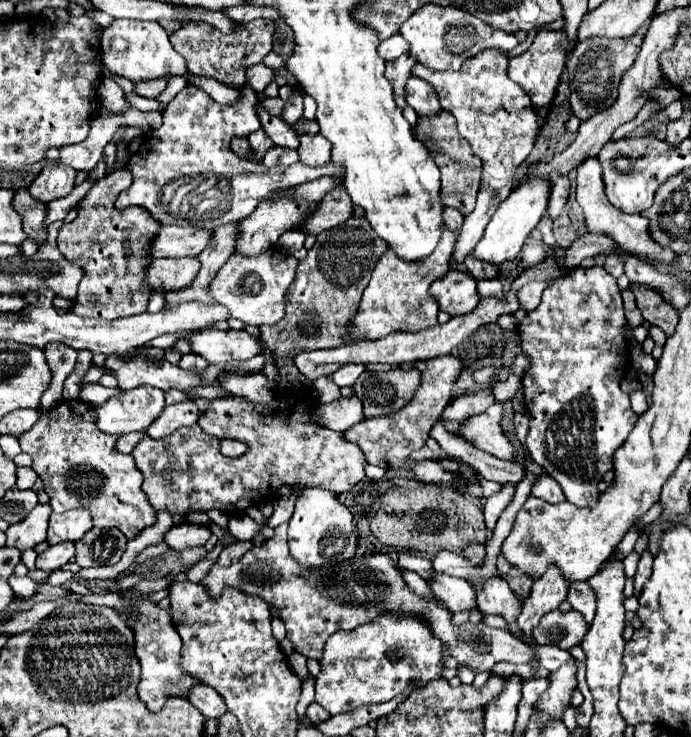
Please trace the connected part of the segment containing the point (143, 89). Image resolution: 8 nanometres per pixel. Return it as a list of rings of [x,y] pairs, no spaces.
[[[153,79],[153,81],[145,81],[145,83],[135,83],[135,93],[141,97],[157,97],[163,89],[167,87],[165,79]]]

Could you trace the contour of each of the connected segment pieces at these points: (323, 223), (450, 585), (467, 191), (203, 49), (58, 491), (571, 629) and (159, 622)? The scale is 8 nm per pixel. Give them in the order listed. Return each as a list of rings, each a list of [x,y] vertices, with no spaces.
[[[343,185],[329,191],[321,203],[317,205],[317,211],[309,215],[309,223],[305,223],[305,235],[319,235],[321,231],[329,227],[337,227],[339,223],[345,223],[351,217],[353,203],[345,191]]]
[[[437,575],[435,581],[431,583],[431,589],[433,593],[443,599],[447,603],[447,607],[453,611],[453,613],[459,613],[459,611],[471,611],[471,623],[473,625],[479,625],[483,623],[483,613],[479,611],[477,603],[475,603],[475,593],[473,589],[469,587],[469,583],[465,579],[459,579],[459,577],[451,577],[451,575]]]
[[[441,111],[441,115],[433,115],[429,119],[417,119],[413,127],[413,135],[421,139],[421,143],[427,147],[429,153],[433,153],[433,159],[437,167],[441,169],[441,203],[455,207],[461,211],[461,215],[469,215],[475,207],[477,191],[479,191],[479,179],[481,179],[481,159],[473,155],[469,143],[465,143],[465,137],[457,131],[457,123],[449,111]]]
[[[255,19],[251,23],[243,23],[243,29],[231,35],[217,31],[207,23],[187,23],[171,35],[171,43],[185,57],[187,69],[191,73],[213,77],[229,87],[243,87],[245,69],[255,63],[261,63],[263,57],[271,51],[273,31],[275,27],[271,19]]]
[[[79,399],[61,401],[51,409],[39,407],[37,423],[19,435],[19,443],[21,449],[31,455],[33,471],[41,477],[55,513],[85,507],[95,527],[117,527],[131,539],[157,521],[157,511],[153,511],[141,489],[143,475],[133,457],[115,451],[121,435],[97,431],[97,415],[93,415],[93,411],[93,405]]]
[[[551,611],[543,615],[541,623],[533,629],[533,637],[541,645],[557,645],[561,649],[571,649],[573,645],[579,645],[581,639],[589,633],[589,625],[585,623],[583,615],[579,611],[567,611],[561,613]]]
[[[143,599],[143,601],[137,601],[131,609],[125,609],[123,613],[135,611],[135,609],[139,611],[139,619],[131,621],[129,625],[135,631],[135,653],[141,663],[141,681],[139,681],[137,693],[139,693],[139,699],[145,701],[145,705],[151,711],[159,711],[169,695],[185,697],[187,689],[199,681],[189,677],[187,673],[183,673],[177,665],[179,653],[181,653],[181,637],[173,627],[169,611],[161,611],[161,609],[157,609],[157,605],[153,601]]]

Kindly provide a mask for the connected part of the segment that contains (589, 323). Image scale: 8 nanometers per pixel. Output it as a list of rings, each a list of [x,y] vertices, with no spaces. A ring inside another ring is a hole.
[[[577,265],[563,277],[549,281],[539,307],[525,315],[517,331],[521,349],[531,359],[531,367],[521,379],[525,389],[525,409],[531,413],[525,443],[527,451],[531,459],[561,485],[569,503],[577,507],[595,507],[601,497],[597,485],[603,481],[603,475],[613,469],[615,449],[625,443],[639,419],[631,409],[629,395],[621,391],[621,379],[629,371],[629,323],[625,319],[617,281],[599,265]]]

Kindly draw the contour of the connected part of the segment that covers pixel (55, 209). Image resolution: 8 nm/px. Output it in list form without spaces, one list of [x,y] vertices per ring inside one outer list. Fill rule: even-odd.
[[[83,181],[81,185],[77,185],[67,197],[57,199],[53,203],[47,203],[47,217],[45,217],[45,227],[49,227],[53,221],[57,219],[65,219],[65,215],[87,195],[87,191],[91,189],[91,185],[87,181]]]

